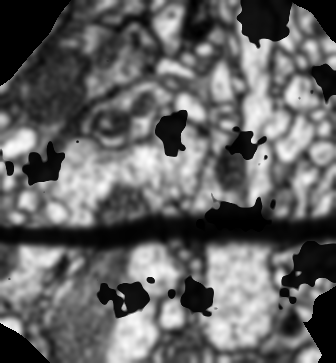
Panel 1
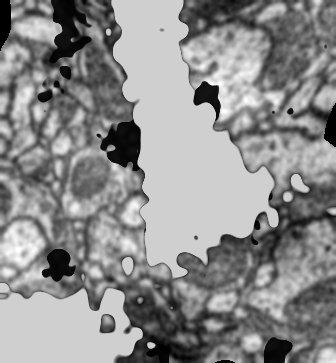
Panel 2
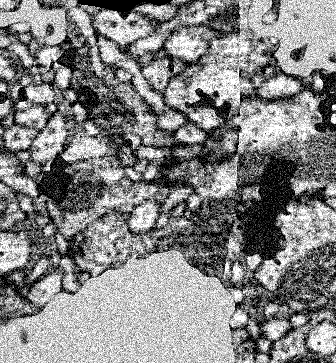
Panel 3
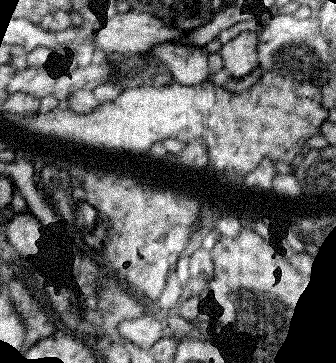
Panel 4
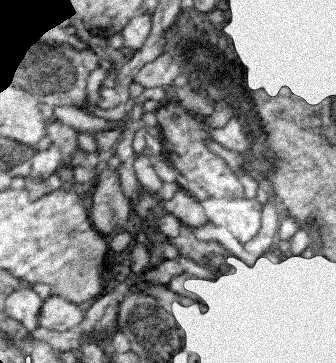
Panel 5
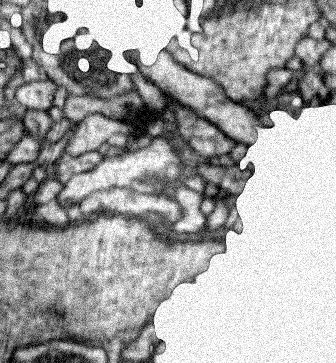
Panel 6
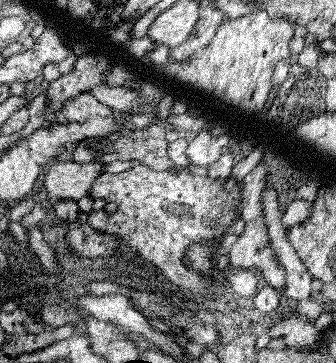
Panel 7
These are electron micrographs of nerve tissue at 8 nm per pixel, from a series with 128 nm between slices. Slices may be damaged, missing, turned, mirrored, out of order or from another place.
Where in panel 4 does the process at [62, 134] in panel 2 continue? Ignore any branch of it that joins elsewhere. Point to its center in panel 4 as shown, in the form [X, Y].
[82, 102]

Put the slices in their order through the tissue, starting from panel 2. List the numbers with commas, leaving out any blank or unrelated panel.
2, 3, 1, 4, 7, 5, 6

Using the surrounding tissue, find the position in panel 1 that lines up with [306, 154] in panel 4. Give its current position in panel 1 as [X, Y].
[200, 339]

